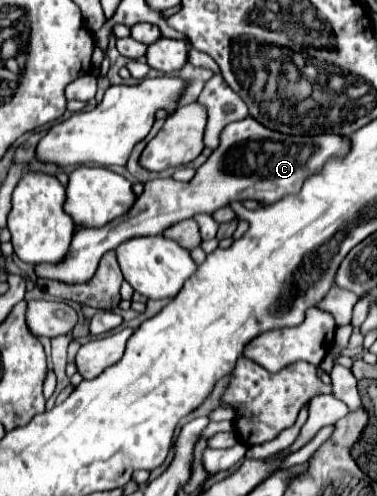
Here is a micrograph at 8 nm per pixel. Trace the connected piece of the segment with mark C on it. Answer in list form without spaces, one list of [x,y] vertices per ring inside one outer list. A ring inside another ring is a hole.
[[[250,116],[240,122],[232,122],[222,130],[220,146],[198,168],[196,176],[190,182],[178,182],[174,178],[158,178],[146,182],[144,192],[136,198],[128,214],[114,218],[112,222],[108,222],[108,226],[102,228],[82,228],[78,234],[74,234],[72,248],[68,250],[68,258],[64,262],[58,262],[56,266],[34,266],[34,274],[68,284],[88,282],[94,276],[100,258],[120,242],[136,236],[162,234],[168,226],[180,220],[192,218],[198,212],[212,214],[214,210],[228,206],[230,202],[242,202],[250,198],[272,204],[286,194],[300,192],[304,180],[316,174],[328,158],[344,154],[348,154],[348,138],[344,136],[286,136],[274,130],[266,130]]]

